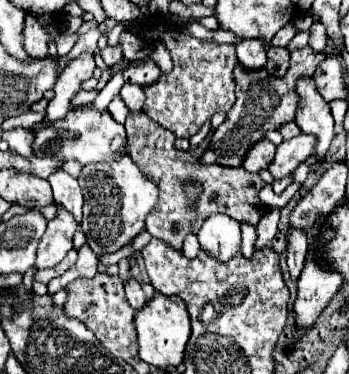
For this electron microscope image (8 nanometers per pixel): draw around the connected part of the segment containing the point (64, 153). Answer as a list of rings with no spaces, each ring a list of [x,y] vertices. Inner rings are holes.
[[[83,106],[79,110],[69,112],[63,120],[51,122],[51,124],[35,124],[29,128],[33,136],[33,154],[43,158],[61,158],[61,160],[77,160],[81,164],[91,162],[113,162],[113,158],[121,158],[121,154],[127,154],[127,134],[121,124],[117,124],[109,112],[97,112],[97,108]]]

